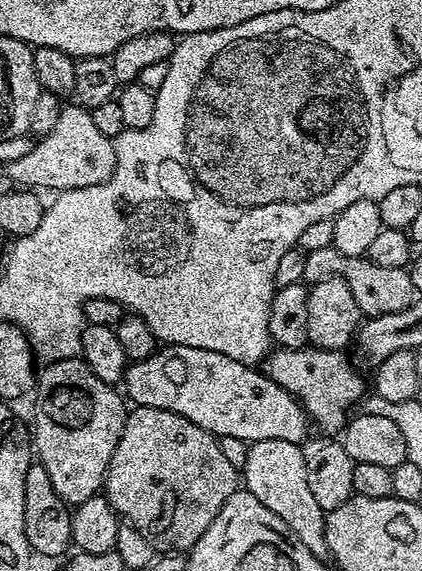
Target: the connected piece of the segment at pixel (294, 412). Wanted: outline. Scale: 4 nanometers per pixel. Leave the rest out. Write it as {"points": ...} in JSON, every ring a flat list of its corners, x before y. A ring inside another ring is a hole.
{"points":[[162,345,157,353,145,357,139,362,130,363,125,369,123,387,126,397,138,406,147,408,163,408,167,412,175,412,203,428,207,433,222,438,238,438,247,443,259,440,287,440,298,444,311,431,311,419,300,402,288,394,283,387,269,379,268,374,256,374,252,365,231,360,231,356,223,356,219,352,211,352,207,348,191,348,190,346]]}

